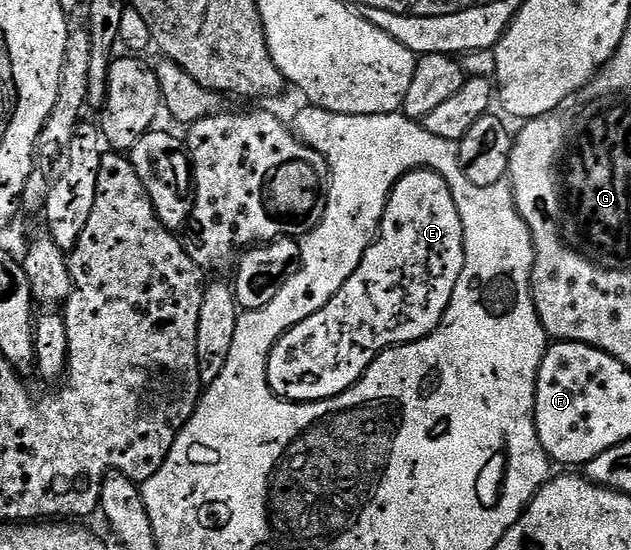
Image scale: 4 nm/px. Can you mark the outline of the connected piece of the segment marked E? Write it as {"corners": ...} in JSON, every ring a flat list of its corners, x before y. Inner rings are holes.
{"corners":[[412,170,406,174,399,183,391,189,391,195,387,198,387,207,383,213,383,219,379,225,379,237,371,243,371,246,363,253,361,264,345,280,345,284,336,294,327,301,324,306,313,316,301,320,301,324,292,326,279,338,278,353,283,353,283,363,279,366,279,382,287,386,285,397,288,402,320,402,326,398,336,398,341,392,345,392,373,364,378,354,391,349,392,346,402,346,404,342,415,342,418,338,425,338,438,328,447,313,447,305,453,296,453,288,457,288,457,280,461,276,461,268,465,264,465,252,463,251,463,229,461,228,461,216,457,212,457,204,453,200,453,192,449,192,449,183,439,174,431,170]]}

